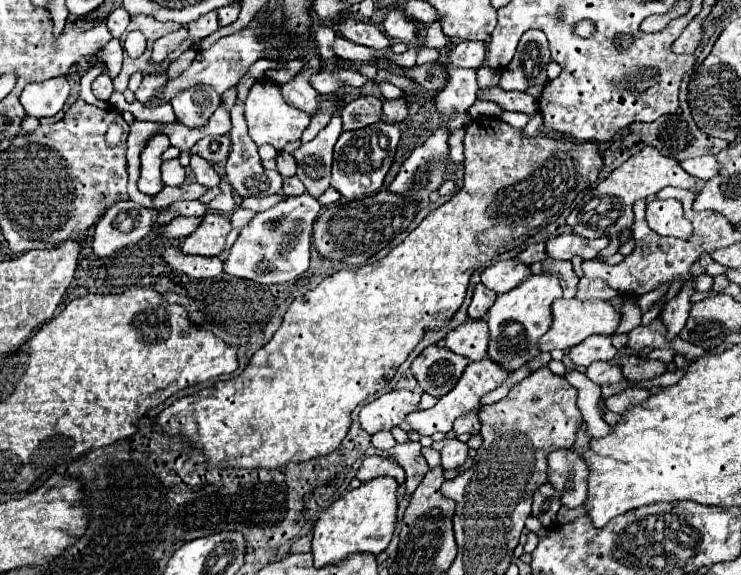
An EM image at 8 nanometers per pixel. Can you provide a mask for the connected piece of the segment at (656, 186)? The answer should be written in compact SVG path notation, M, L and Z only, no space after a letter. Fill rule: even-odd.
M644 147L640 153L630 157L626 163L622 163L618 169L614 169L608 179L604 179L600 185L592 187L582 199L582 203L574 203L566 223L572 229L572 233L586 237L586 239L596 239L596 237L610 237L610 243L606 249L602 249L600 257L610 257L618 253L618 247L622 245L620 235L622 231L632 227L632 203L636 199L646 199L652 193L658 193L664 187L680 187L680 189L692 189L696 185L696 179L690 179L686 171L678 165L676 159L660 155L654 147Z

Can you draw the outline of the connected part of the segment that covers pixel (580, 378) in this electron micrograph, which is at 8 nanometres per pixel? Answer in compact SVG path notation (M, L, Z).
M574 367L566 371L566 381L570 385L574 385L578 389L578 409L584 417L584 423L588 425L588 433L590 437L598 439L598 437L604 437L608 433L612 433L612 427L606 425L602 421L602 415L600 415L600 385L592 383L584 373L576 371Z

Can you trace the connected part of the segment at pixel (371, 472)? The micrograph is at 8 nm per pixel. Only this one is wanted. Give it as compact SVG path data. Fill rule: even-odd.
M366 457L362 461L362 467L358 469L358 479L362 483L366 481L372 481L376 477L382 477L382 475L390 475L398 481L398 485L404 483L404 469L400 465L396 465L392 459L384 459L384 457Z

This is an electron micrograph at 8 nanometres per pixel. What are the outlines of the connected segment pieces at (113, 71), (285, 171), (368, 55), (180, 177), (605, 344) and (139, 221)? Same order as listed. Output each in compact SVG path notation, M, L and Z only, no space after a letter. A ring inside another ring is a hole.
M112 39L106 47L104 47L104 51L98 51L98 59L106 65L106 73L114 79L118 73L120 73L120 69L122 69L122 45L120 45L120 41L118 39Z
M280 151L278 157L276 157L276 163L278 163L276 169L278 169L278 173L282 177L292 177L296 173L296 161L294 161L294 157L290 153Z
M336 37L334 45L332 45L332 51L336 57L340 59L350 59L350 61L368 61L368 59L376 59L376 57L382 57L384 53L382 51L376 51L376 49L370 49L370 47L364 47L364 45L356 45L344 37Z
M162 165L162 183L164 185L182 185L184 183L184 167L180 165Z
M592 335L570 349L570 359L578 367L588 367L594 361L610 361L614 359L614 345L610 343L610 337Z
M134 201L114 203L100 217L92 237L92 249L100 257L108 257L118 249L138 243L148 235L150 227L156 223L158 211L142 207Z

